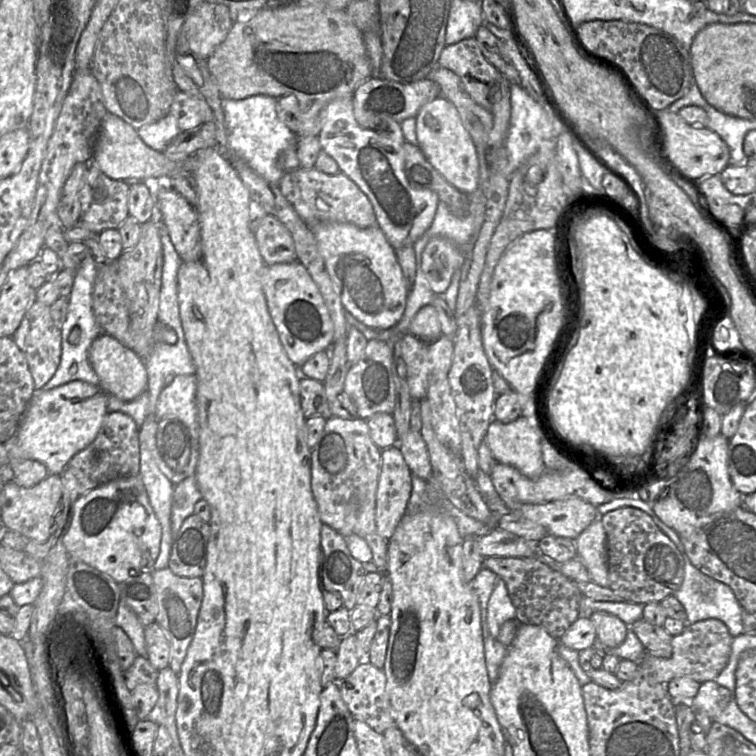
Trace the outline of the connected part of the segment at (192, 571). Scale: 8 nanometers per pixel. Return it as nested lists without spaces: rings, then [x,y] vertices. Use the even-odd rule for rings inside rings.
[[[192,514],[185,519],[171,548],[169,569],[177,576],[202,577],[207,563],[210,523]]]

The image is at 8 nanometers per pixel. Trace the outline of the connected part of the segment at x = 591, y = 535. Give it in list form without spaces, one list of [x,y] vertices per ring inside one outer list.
[[[599,518],[580,533],[575,539],[575,546],[591,581],[609,587],[607,537]]]

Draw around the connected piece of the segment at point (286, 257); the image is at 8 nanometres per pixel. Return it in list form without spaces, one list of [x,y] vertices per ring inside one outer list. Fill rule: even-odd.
[[[273,215],[261,220],[255,238],[261,257],[266,265],[297,261],[295,244],[285,225]]]

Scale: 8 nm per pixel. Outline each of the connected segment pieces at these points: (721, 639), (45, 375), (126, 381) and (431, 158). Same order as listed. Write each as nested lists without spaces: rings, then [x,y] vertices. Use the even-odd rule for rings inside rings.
[[[715,618],[698,621],[685,626],[681,634],[672,637],[673,653],[670,658],[659,658],[645,651],[637,667],[650,683],[667,684],[674,678],[688,677],[701,684],[715,679],[726,667],[732,640],[733,636],[724,622]]]
[[[34,299],[11,338],[27,359],[36,391],[40,391],[46,385],[60,364],[62,353],[61,335],[61,330],[55,326],[51,317],[50,306]]]
[[[108,334],[98,336],[90,346],[88,357],[106,393],[122,401],[131,401],[146,391],[148,377],[144,360],[114,337]]]
[[[443,96],[423,105],[415,116],[417,145],[428,162],[460,192],[467,195],[479,187],[480,164],[476,146],[455,106]]]

